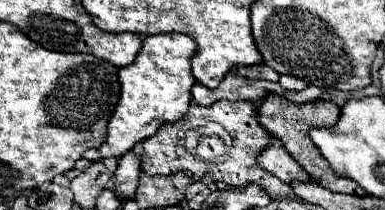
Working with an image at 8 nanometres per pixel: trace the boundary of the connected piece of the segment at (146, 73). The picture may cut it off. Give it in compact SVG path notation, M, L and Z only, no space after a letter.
M157 34L143 40L143 48L137 60L125 68L119 68L121 98L107 126L109 138L97 150L87 150L83 158L99 162L109 156L123 156L137 142L143 142L159 130L163 124L173 124L183 118L191 106L191 86L197 82L191 72L191 58L197 52L195 40L185 34Z

